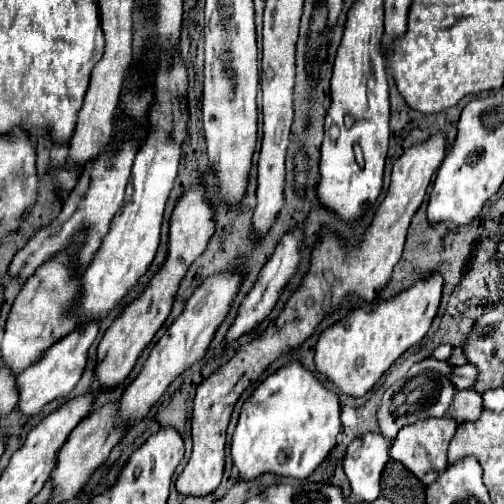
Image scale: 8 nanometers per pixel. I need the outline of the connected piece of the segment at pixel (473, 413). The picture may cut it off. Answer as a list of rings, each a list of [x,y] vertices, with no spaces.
[[[464,389],[456,393],[456,399],[448,409],[448,415],[454,417],[458,423],[464,423],[464,421],[478,421],[482,411],[484,411],[482,395],[472,389]]]

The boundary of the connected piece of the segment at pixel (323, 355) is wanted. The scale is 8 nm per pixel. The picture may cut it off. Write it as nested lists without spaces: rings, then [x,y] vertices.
[[[432,273],[426,281],[416,281],[398,297],[380,303],[372,311],[354,311],[350,317],[328,327],[316,343],[316,373],[322,373],[340,395],[364,397],[392,363],[410,347],[418,345],[432,327],[442,295],[442,277]]]

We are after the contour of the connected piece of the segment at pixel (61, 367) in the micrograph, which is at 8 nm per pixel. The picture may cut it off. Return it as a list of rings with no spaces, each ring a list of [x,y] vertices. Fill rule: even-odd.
[[[88,325],[84,331],[74,331],[68,337],[64,337],[60,343],[56,343],[56,347],[52,347],[52,351],[48,351],[48,355],[42,359],[42,363],[36,363],[36,367],[32,367],[32,371],[24,371],[24,375],[20,375],[16,379],[16,391],[18,391],[18,409],[24,417],[36,417],[44,405],[48,405],[54,399],[64,399],[78,383],[84,365],[86,365],[86,357],[88,357],[88,347],[92,345],[92,341],[98,335],[98,325]]]

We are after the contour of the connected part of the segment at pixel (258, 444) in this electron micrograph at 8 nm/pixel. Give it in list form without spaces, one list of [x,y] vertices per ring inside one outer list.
[[[290,363],[270,375],[242,405],[240,421],[232,435],[232,463],[242,481],[252,481],[264,473],[306,479],[314,473],[314,469],[336,449],[340,433],[340,405],[338,395],[326,389],[326,385],[310,371],[306,371],[300,363]]]

